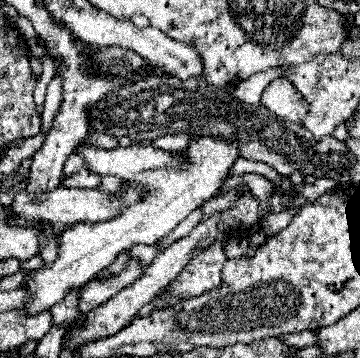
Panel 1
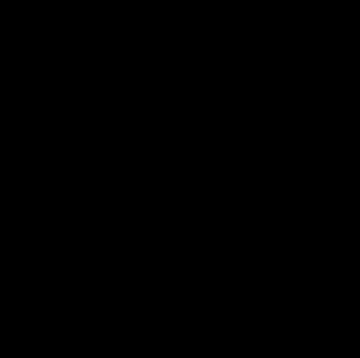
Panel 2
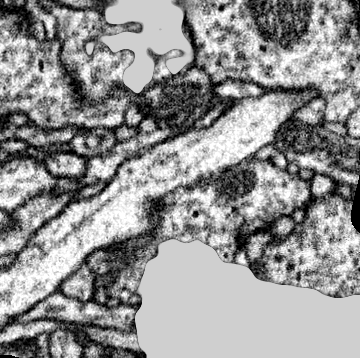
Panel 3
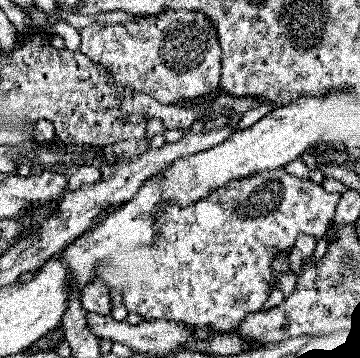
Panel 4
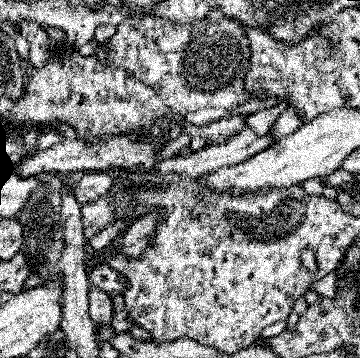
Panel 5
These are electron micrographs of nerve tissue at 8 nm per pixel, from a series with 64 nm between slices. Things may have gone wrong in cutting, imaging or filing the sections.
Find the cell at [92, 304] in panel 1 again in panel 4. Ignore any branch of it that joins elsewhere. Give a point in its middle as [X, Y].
[96, 299]

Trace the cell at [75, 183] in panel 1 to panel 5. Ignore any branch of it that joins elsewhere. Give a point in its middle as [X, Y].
[94, 185]

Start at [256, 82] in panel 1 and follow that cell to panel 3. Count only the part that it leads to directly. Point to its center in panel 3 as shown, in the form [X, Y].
[230, 89]

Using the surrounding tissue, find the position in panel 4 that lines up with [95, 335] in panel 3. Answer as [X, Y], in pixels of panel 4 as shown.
[118, 350]

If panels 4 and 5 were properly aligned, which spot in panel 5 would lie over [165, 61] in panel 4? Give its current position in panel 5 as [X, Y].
[189, 76]

